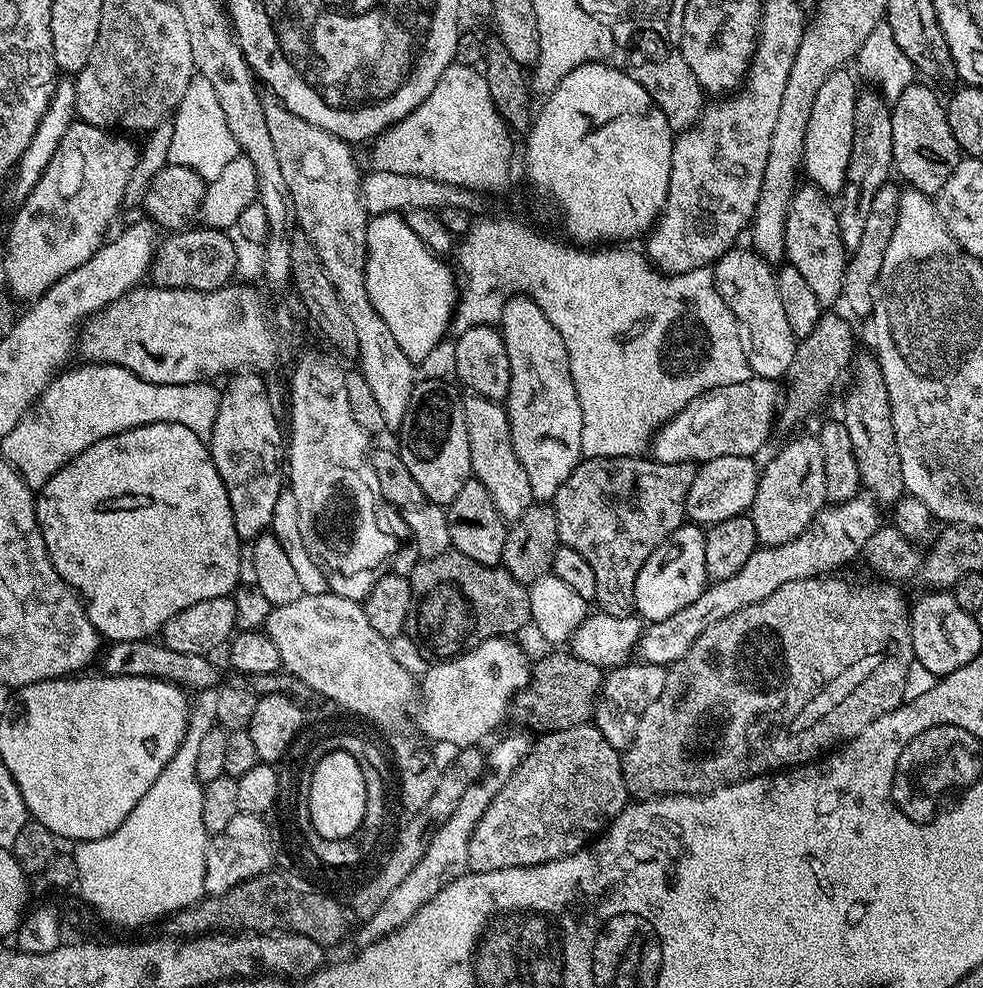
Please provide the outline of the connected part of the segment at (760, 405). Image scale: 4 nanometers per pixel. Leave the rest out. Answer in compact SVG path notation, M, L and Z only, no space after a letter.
M753 376L746 382L734 382L734 386L718 386L694 398L694 402L690 402L680 413L671 416L664 425L657 428L656 435L650 441L651 459L660 464L683 464L731 456L755 457L756 452L763 450L764 443L772 432L772 424L774 428L777 423L781 404L782 388L775 380L763 380L760 376Z

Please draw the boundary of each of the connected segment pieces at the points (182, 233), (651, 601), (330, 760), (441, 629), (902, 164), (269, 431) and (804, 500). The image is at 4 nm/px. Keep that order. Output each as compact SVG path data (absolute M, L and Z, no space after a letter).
M189 226L173 231L159 241L154 248L154 263L150 269L150 280L157 288L189 288L213 292L227 288L233 283L236 272L236 244L227 231L219 228Z
M685 522L658 546L658 550L654 550L654 554L650 554L650 558L646 558L646 566L638 570L638 582L634 582L634 612L641 621L653 624L662 622L662 618L671 618L678 610L690 606L690 602L708 587L704 534L701 525Z
M346 751L326 754L312 769L308 802L310 822L322 838L355 837L361 831L366 814L366 778L362 778L362 766Z
M449 550L446 554L438 554L429 560L421 559L418 566L414 566L412 575L408 577L410 582L410 590L412 591L412 605L410 606L410 614L408 615L407 635L411 636L417 644L423 646L433 657L451 658L460 655L461 652L468 651L469 648L478 646L484 640L489 640L491 636L511 637L512 632L520 632L525 627L529 627L532 615L530 614L530 598L528 597L528 588L513 578L508 571L502 566L482 566L482 562L474 562L474 558L466 558L466 554L455 550Z
M913 82L894 100L891 109L894 134L892 162L895 171L898 176L900 172L899 179L908 188L916 188L929 198L935 197L946 186L962 159L960 143L950 130L945 105L926 85Z
M245 370L227 381L229 384L220 392L212 437L206 441L214 466L218 466L218 474L226 486L230 510L234 510L234 528L244 542L265 535L272 524L278 494L286 488L286 432L280 429L264 380L263 375Z
M815 435L800 436L792 440L768 465L763 465L758 490L750 509L756 539L764 546L778 546L790 542L810 526L810 522L826 504L826 461L822 458L822 446Z

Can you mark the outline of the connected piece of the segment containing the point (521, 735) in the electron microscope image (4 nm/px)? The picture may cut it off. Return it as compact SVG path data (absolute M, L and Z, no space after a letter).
M516 731L520 732L512 732L509 736L502 737L492 749L490 747L487 749L484 775L475 780L460 795L458 806L450 814L450 818L446 818L443 824L431 833L424 857L421 858L414 870L411 870L407 883L399 888L399 892L396 892L386 904L384 904L384 900L380 900L380 904L376 904L376 908L372 908L372 922L366 928L362 928L368 942L362 948L358 948L356 952L352 952L348 958L323 958L321 969L325 972L333 972L339 967L347 966L347 964L356 964L356 961L360 960L360 956L364 956L372 948L382 947L385 938L390 933L401 928L410 917L416 915L418 909L431 896L438 894L448 881L456 879L468 868L468 843L472 837L474 826L478 826L478 822L482 818L482 814L486 814L490 802L500 793L502 786L506 786L506 782L520 767L524 757L531 753L534 743L533 737L528 737L531 735L527 731Z

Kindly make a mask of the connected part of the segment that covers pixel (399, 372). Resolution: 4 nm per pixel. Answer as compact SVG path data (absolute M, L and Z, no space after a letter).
M264 90L260 92L262 114L266 114L266 127L270 130L270 139L274 141L274 151L278 153L278 166L282 166L282 178L286 178L288 199L292 205L295 223L299 231L310 242L314 242L314 250L318 250L318 258L322 258L322 266L326 266L326 274L330 283L338 293L346 315L351 318L354 330L358 334L358 371L366 378L378 407L382 409L385 425L392 430L399 429L402 418L406 418L406 410L410 406L410 394L418 383L418 375L414 362L402 354L402 346L398 346L398 338L386 326L386 321L378 310L374 310L371 294L366 290L366 262L368 261L368 221L370 215L364 207L361 196L362 171L352 157L353 145L340 140L334 134L306 122L306 118L298 118L275 96Z

